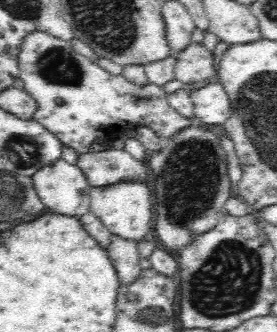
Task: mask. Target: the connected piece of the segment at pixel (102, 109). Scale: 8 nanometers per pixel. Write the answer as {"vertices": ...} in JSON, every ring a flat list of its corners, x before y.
{"vertices":[[39,28,27,32,18,45,16,58,24,91,37,100,37,113,33,119,79,154,87,153,87,146,102,130,145,126,157,137,173,139,183,129,198,125,193,118,177,112,169,104,169,91,161,84,137,85,122,74,111,75,107,69,75,51,70,40,51,32]]}

